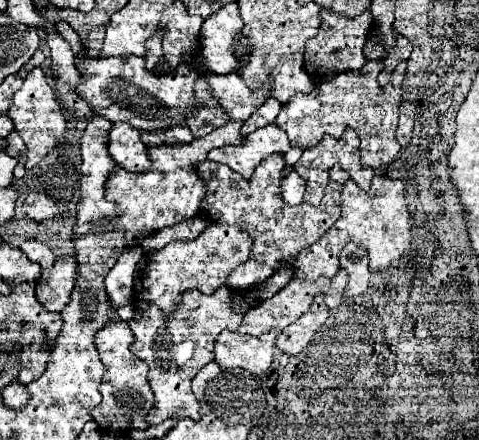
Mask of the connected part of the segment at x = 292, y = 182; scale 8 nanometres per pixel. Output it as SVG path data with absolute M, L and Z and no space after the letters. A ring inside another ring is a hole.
M291 171L287 177L281 181L281 195L289 205L299 205L303 201L305 193L305 181L299 177L295 171Z

